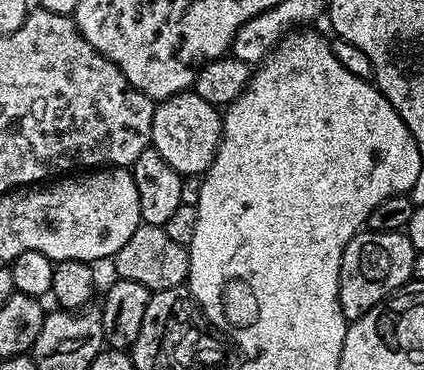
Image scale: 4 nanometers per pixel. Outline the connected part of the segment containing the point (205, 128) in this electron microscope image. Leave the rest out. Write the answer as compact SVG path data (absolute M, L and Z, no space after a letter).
M192 90L160 99L152 114L152 149L175 168L182 177L196 177L206 172L221 143L222 113Z

